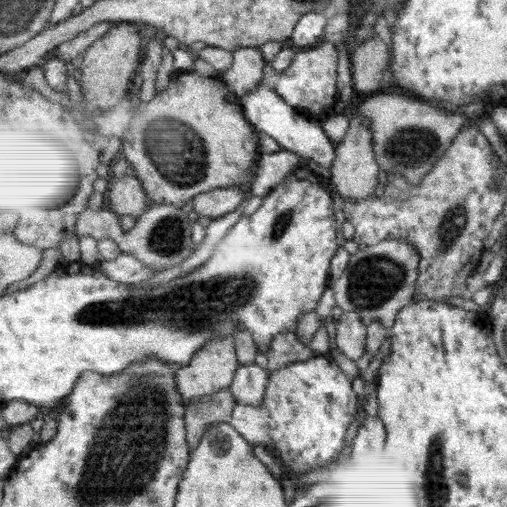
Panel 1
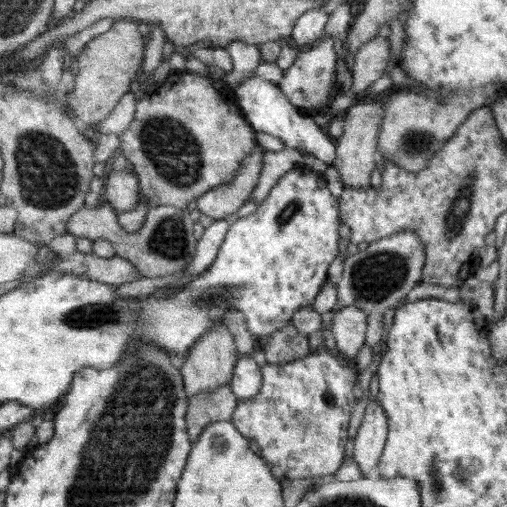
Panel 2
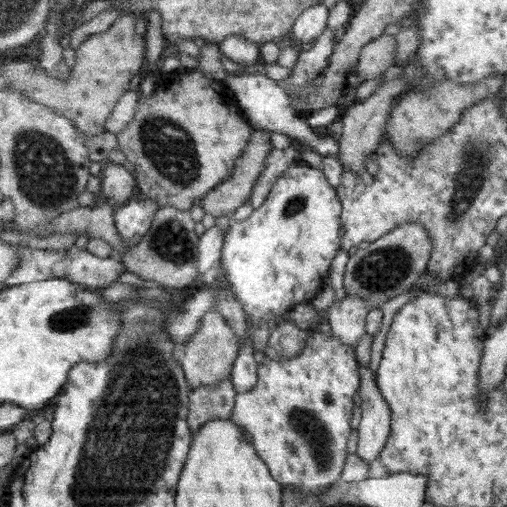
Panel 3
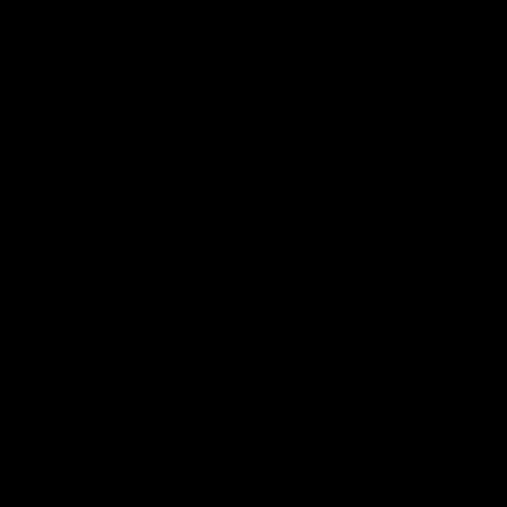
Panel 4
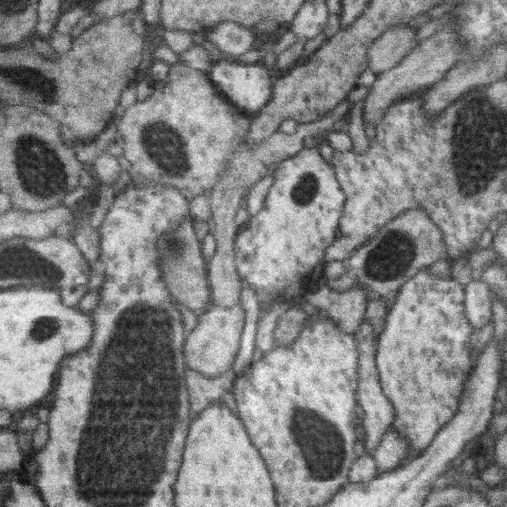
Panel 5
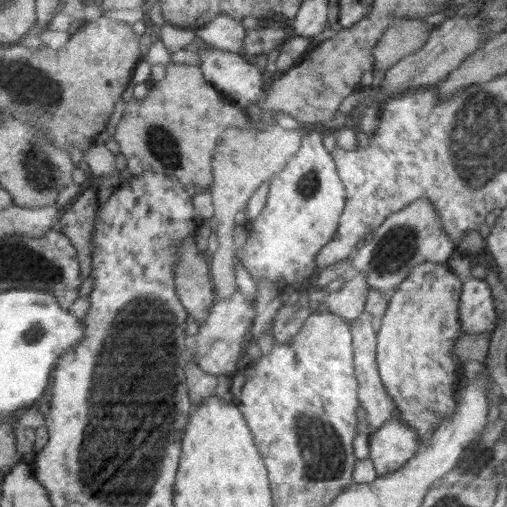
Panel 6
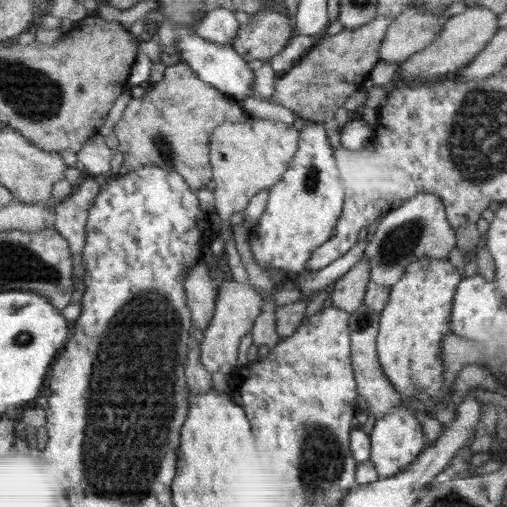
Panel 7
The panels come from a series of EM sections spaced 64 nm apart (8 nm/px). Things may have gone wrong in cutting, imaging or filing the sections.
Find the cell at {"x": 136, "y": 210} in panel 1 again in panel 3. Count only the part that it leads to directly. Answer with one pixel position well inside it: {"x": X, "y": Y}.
{"x": 120, "y": 184}

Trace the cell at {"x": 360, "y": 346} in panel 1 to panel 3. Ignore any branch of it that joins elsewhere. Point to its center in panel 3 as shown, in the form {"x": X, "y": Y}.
{"x": 348, "y": 316}

